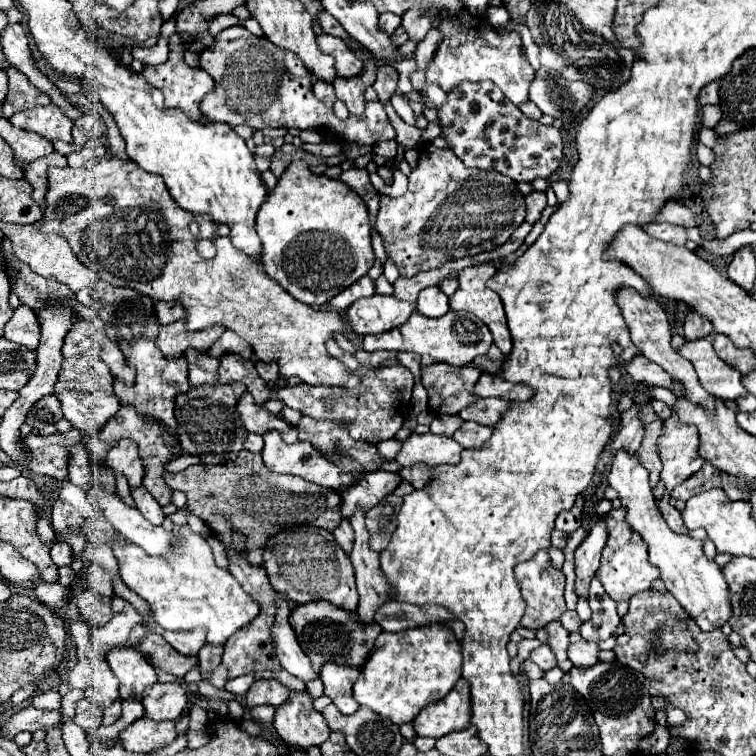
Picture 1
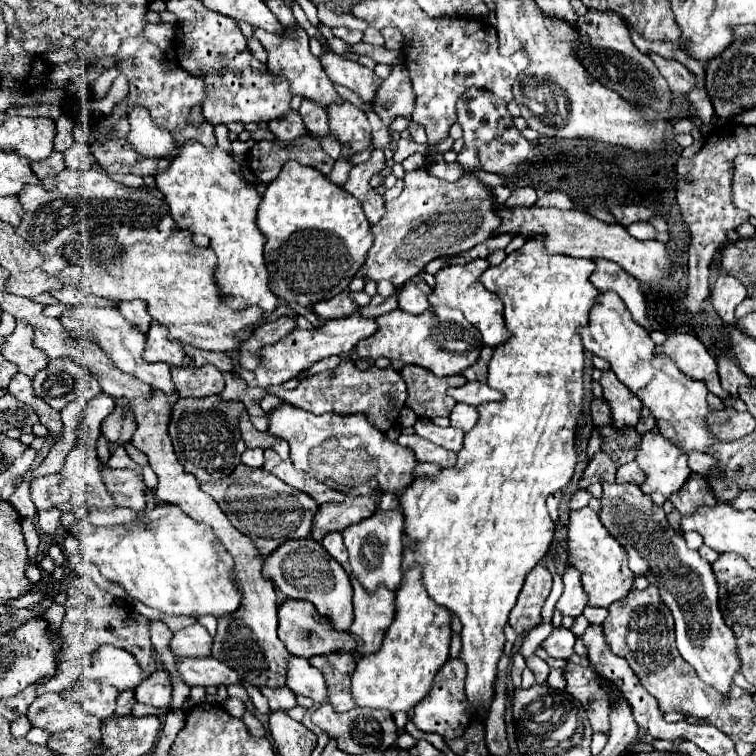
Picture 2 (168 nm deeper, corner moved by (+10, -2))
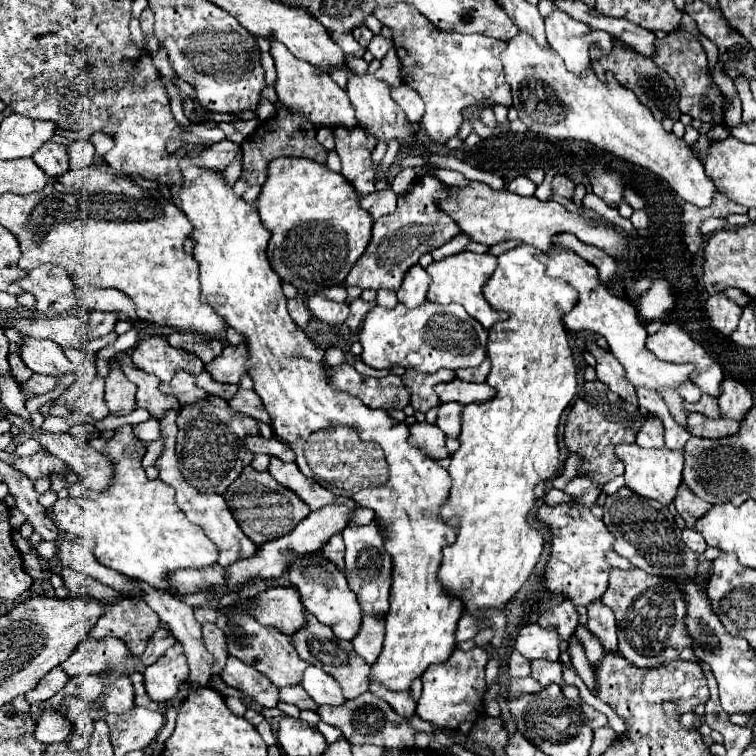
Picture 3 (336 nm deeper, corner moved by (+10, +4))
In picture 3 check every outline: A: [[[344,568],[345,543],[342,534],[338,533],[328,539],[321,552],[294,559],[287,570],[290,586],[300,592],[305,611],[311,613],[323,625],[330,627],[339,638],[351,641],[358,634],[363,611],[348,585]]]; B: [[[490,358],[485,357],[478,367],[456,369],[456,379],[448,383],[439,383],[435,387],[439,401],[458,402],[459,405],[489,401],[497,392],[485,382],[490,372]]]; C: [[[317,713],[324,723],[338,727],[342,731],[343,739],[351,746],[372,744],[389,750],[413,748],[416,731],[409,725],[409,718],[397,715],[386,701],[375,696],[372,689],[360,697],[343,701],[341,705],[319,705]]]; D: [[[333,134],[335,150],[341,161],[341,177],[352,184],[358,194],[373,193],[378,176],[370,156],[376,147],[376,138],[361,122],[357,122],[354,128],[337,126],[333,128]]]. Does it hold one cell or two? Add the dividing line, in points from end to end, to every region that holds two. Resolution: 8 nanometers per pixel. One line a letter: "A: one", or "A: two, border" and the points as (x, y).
A: two, border (321, 552), (325, 558), (331, 560), (342, 571)
B: two, border (456, 377), (470, 380), (484, 382)
C: one
D: one

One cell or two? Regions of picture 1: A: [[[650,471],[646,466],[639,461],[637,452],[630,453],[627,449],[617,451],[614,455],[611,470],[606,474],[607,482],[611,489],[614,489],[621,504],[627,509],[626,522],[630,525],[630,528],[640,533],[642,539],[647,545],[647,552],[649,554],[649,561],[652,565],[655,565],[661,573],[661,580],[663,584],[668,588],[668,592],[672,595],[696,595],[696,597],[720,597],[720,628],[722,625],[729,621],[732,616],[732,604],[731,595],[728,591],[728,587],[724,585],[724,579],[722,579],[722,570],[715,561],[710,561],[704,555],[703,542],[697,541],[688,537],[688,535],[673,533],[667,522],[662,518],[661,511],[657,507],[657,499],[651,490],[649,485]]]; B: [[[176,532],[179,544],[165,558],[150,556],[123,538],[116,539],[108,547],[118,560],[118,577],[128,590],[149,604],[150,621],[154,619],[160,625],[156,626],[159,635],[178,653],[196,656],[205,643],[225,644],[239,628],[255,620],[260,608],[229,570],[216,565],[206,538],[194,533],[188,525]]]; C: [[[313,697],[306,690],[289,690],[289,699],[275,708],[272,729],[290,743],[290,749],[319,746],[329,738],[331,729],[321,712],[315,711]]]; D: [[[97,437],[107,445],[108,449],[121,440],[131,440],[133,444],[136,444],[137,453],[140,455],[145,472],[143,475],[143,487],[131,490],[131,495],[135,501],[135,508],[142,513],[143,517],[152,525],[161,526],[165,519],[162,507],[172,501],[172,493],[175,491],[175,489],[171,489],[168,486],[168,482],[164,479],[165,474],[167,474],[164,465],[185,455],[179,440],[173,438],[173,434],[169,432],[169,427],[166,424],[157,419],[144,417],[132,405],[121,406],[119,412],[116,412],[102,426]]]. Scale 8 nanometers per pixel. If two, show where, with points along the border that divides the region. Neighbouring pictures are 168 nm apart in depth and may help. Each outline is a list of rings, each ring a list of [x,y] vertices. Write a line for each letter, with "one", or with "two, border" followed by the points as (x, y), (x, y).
A: one
B: two, border (158, 629), (190, 631), (194, 628), (202, 627), (205, 630), (205, 642)
C: one
D: two, border (143, 485), (151, 496), (161, 507)

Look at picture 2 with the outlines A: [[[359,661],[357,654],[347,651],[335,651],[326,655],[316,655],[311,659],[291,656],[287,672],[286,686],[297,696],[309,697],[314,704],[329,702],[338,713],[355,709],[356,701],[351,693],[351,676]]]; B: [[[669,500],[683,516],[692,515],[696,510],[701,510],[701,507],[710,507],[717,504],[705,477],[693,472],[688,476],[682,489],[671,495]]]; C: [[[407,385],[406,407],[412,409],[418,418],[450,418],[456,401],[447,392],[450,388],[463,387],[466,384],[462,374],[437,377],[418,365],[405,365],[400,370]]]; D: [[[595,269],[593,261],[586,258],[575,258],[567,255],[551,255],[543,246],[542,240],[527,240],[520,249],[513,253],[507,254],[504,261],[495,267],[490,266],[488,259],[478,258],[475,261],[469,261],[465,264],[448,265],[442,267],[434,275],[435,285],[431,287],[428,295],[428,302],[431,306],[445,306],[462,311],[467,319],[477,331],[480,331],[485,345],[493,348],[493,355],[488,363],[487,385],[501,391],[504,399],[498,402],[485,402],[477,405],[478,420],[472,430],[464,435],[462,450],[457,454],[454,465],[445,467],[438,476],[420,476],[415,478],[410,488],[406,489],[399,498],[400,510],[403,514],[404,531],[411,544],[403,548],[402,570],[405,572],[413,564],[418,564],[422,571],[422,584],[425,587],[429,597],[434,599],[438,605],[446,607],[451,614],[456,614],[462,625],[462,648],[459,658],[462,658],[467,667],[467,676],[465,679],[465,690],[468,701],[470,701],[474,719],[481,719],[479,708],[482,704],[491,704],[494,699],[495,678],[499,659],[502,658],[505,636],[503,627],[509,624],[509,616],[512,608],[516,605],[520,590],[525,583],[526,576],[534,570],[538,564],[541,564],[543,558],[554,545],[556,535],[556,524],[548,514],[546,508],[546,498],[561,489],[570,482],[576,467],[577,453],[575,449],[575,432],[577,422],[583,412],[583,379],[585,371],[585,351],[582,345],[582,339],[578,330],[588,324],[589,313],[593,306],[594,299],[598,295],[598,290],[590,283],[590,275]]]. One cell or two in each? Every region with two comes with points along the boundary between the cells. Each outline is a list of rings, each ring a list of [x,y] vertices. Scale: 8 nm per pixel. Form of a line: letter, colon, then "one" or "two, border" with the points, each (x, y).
A: two, border (307, 662), (323, 676), (329, 701)
B: one
C: one
D: two, border (490, 267), (480, 276), (480, 282), (502, 301), (505, 327), (510, 334), (492, 347)

